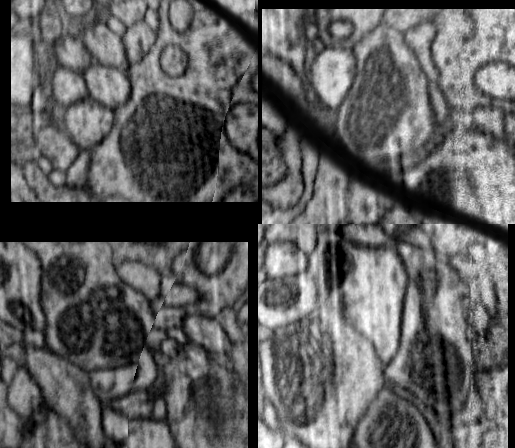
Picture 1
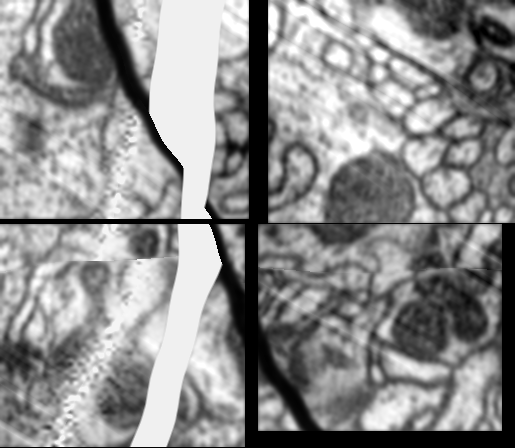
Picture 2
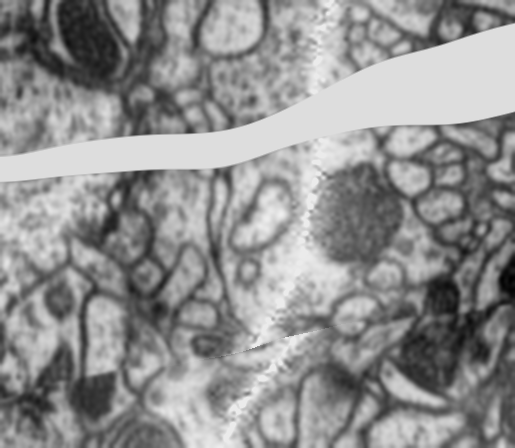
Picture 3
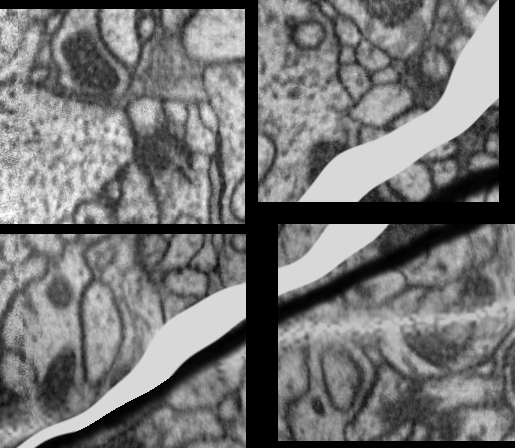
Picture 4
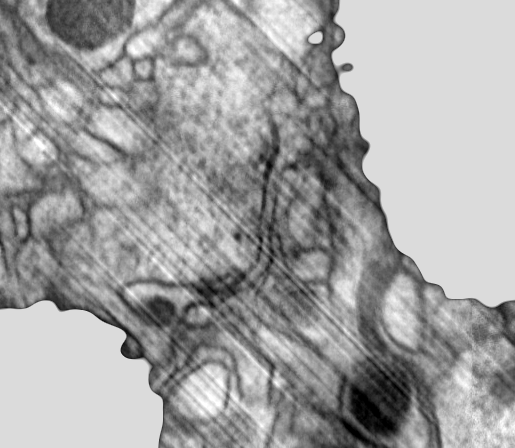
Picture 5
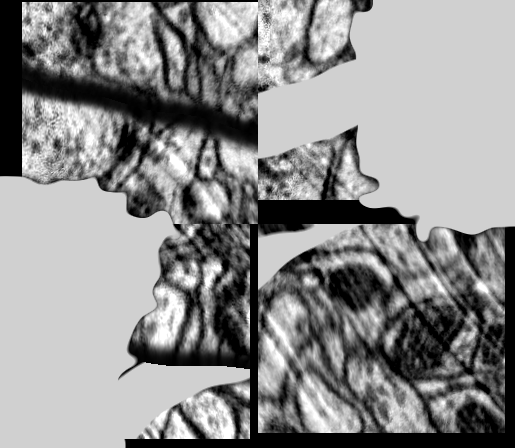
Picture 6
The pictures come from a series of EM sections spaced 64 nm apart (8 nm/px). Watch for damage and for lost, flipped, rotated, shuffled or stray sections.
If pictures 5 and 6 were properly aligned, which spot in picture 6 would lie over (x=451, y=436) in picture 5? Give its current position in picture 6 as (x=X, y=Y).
(x=310, y=194)

